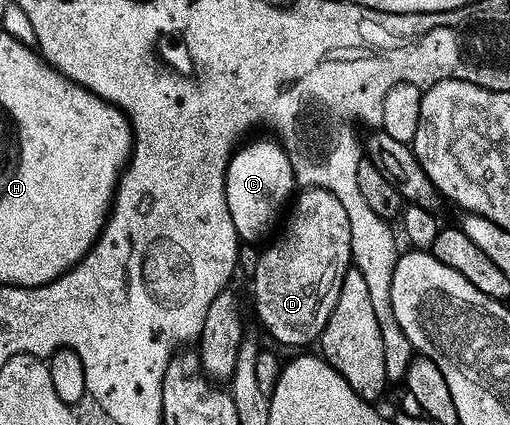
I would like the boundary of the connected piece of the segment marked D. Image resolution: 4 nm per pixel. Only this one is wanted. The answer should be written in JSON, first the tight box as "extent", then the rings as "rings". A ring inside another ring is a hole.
{"extent":[255,188,353,350],"rings":[[[304,188],[294,200],[290,205],[291,217],[283,233],[260,254],[255,264],[255,312],[264,330],[277,343],[295,348],[291,350],[299,350],[302,344],[314,345],[325,330],[325,322],[329,322],[333,306],[337,306],[337,294],[341,294],[343,276],[352,267],[353,261],[349,214],[345,214],[345,206],[337,202],[334,194],[328,188]]]}

